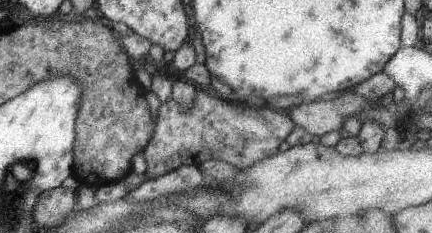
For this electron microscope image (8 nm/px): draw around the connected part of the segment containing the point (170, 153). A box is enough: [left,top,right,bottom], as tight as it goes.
[143,88,296,180]

